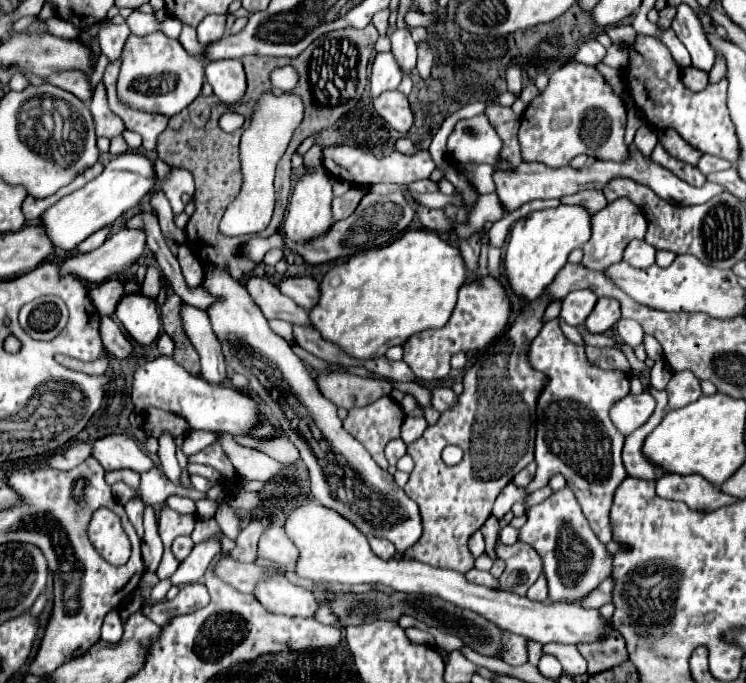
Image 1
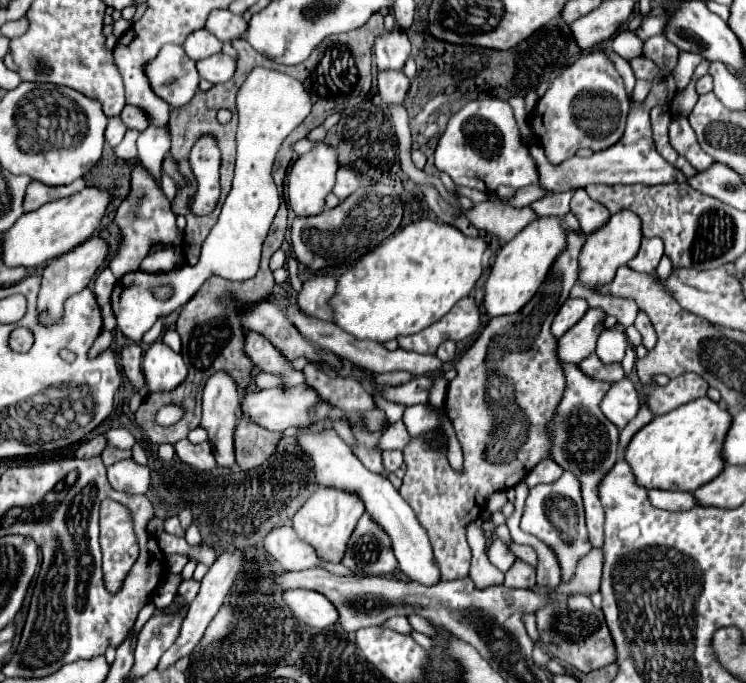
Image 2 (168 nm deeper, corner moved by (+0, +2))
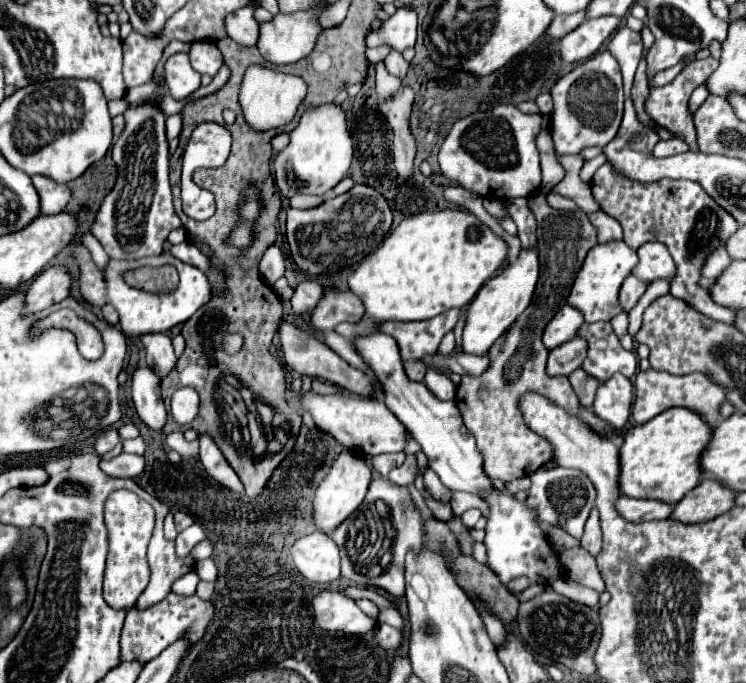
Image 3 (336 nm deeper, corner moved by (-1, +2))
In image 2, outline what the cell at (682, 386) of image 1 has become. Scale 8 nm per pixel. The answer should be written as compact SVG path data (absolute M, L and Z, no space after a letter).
M694 372L680 374L678 378L672 378L666 386L656 388L644 388L644 396L648 398L650 410L658 414L666 414L678 406L684 406L686 402L692 402L700 396L706 396L708 382L700 378Z

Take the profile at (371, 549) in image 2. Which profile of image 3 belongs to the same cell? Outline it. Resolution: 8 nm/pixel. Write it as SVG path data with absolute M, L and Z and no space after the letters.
M375 478L363 500L363 506L359 506L359 510L355 510L355 514L351 514L351 518L347 518L343 526L337 526L331 538L341 550L341 576L345 580L357 586L383 588L393 598L405 598L405 556L411 550L419 552L423 548L423 518L405 486L393 484L389 478Z

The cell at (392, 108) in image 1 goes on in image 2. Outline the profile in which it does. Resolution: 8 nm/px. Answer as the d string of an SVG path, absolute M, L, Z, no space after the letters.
M378 72L378 92L386 106L402 106L410 80L404 72Z

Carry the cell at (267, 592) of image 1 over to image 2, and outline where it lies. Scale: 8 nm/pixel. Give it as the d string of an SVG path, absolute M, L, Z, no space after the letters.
M284 590L282 598L292 614L312 628L326 628L338 620L332 602L314 590Z

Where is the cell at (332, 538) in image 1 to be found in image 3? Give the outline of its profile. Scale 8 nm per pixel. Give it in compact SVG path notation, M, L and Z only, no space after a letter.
M345 448L337 460L333 462L329 474L325 476L325 480L319 484L317 494L315 494L315 502L313 502L313 518L317 528L331 536L333 530L353 512L359 508L359 504L363 502L365 494L367 494L367 486L371 484L373 474L371 468L367 466L365 458L355 450L355 448Z

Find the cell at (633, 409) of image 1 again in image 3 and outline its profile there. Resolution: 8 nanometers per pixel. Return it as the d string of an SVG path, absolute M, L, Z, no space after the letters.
M613 374L607 382L597 388L593 412L605 420L615 430L621 430L629 416L633 404L633 384L623 374Z

